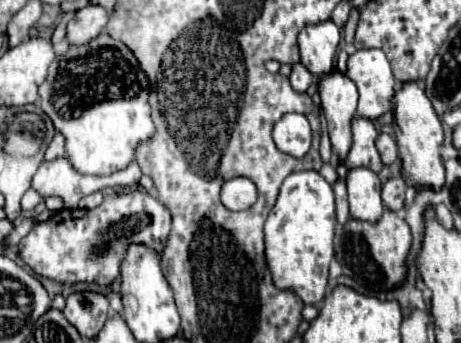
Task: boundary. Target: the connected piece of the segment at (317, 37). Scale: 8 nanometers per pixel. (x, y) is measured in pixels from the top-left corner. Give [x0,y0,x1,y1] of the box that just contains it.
[299,21,339,75]

